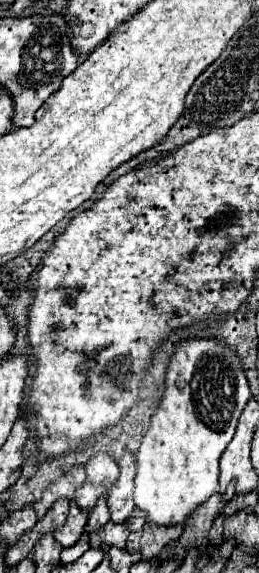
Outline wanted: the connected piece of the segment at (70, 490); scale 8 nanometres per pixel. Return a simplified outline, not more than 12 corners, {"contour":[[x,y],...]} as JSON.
{"contour":[[83,468],[53,482],[33,504],[37,518],[61,498],[75,500],[83,486]]}

